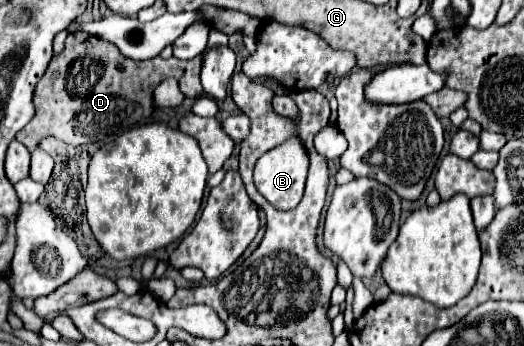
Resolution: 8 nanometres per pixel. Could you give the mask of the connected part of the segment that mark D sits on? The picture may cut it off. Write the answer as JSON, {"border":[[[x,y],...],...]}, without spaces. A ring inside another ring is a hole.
{"border":[[[84,32],[68,34],[64,50],[54,54],[46,74],[36,84],[36,114],[28,126],[16,134],[16,140],[20,140],[30,152],[44,136],[56,136],[66,144],[78,146],[100,142],[106,134],[106,142],[110,142],[122,132],[146,122],[146,118],[152,114],[152,90],[166,78],[176,78],[186,98],[204,96],[200,66],[202,56],[196,56],[194,60],[178,60],[174,56],[164,60],[162,56],[156,56],[136,62],[132,58],[124,58],[124,54],[120,54],[112,42],[104,42]],[[78,126],[84,126],[84,132],[78,132]]]}

